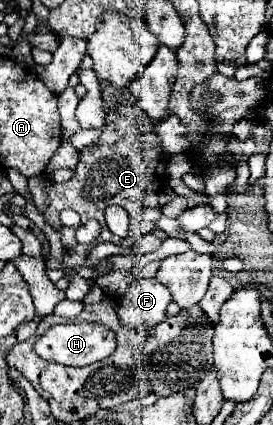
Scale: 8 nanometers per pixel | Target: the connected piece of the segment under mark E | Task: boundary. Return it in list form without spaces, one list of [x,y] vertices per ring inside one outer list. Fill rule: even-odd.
[[[119,104],[119,108],[113,108],[111,112],[107,112],[103,134],[101,134],[99,142],[95,146],[89,146],[89,148],[79,152],[79,164],[75,168],[75,176],[69,182],[53,182],[47,188],[49,206],[43,212],[45,222],[61,234],[61,244],[67,250],[73,248],[77,254],[87,256],[99,242],[113,242],[113,244],[119,244],[119,246],[129,244],[129,240],[113,236],[109,232],[109,228],[105,224],[105,218],[103,218],[103,212],[111,204],[117,204],[117,206],[125,208],[129,212],[129,220],[131,220],[129,230],[135,232],[135,228],[139,226],[137,208],[141,206],[141,198],[149,190],[149,182],[151,182],[151,176],[153,176],[153,168],[149,168],[149,164],[161,164],[161,156],[163,154],[159,152],[159,146],[155,144],[155,138],[151,136],[149,116],[135,104]],[[139,124],[147,126],[147,140],[143,140],[143,136],[139,136],[139,132],[135,132],[135,128],[139,128]],[[63,208],[71,208],[71,210],[79,212],[81,224],[85,224],[91,218],[99,220],[101,234],[89,244],[79,244],[75,240],[75,228],[59,226],[59,212]]]

